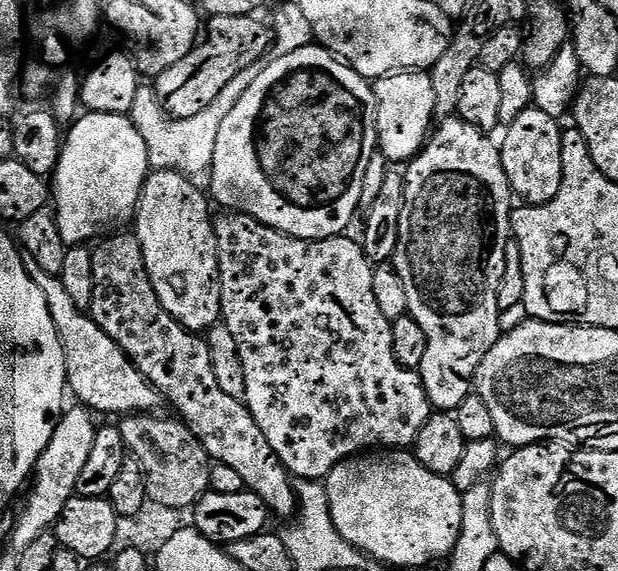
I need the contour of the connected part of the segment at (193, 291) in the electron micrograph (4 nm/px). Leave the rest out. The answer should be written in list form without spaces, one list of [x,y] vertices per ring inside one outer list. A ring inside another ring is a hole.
[[[157,170],[149,173],[140,193],[140,203],[134,215],[134,233],[138,244],[142,244],[142,256],[146,260],[146,272],[162,308],[182,324],[182,328],[193,334],[203,335],[217,325],[222,318],[222,292],[220,291],[220,265],[218,264],[218,244],[216,243],[216,223],[210,198],[195,186],[193,179],[178,170]]]

